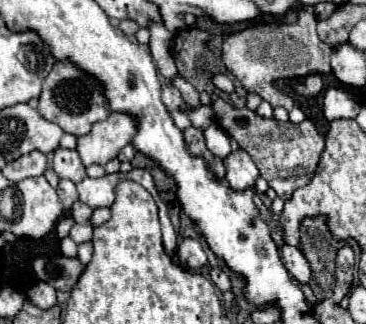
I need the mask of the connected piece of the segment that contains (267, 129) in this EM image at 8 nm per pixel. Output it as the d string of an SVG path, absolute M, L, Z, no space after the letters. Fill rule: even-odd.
M217 99L213 103L213 111L215 111L215 121L219 123L219 127L223 127L231 137L235 137L239 147L251 155L251 159L259 167L261 175L267 179L269 187L275 189L275 193L283 201L287 201L295 189L299 189L311 181L319 155L325 147L325 139L317 133L315 125L311 121L305 119L303 123L295 125L291 121L281 123L275 119L261 119L247 107L235 109L223 99ZM239 119L245 119L245 125L239 125Z

